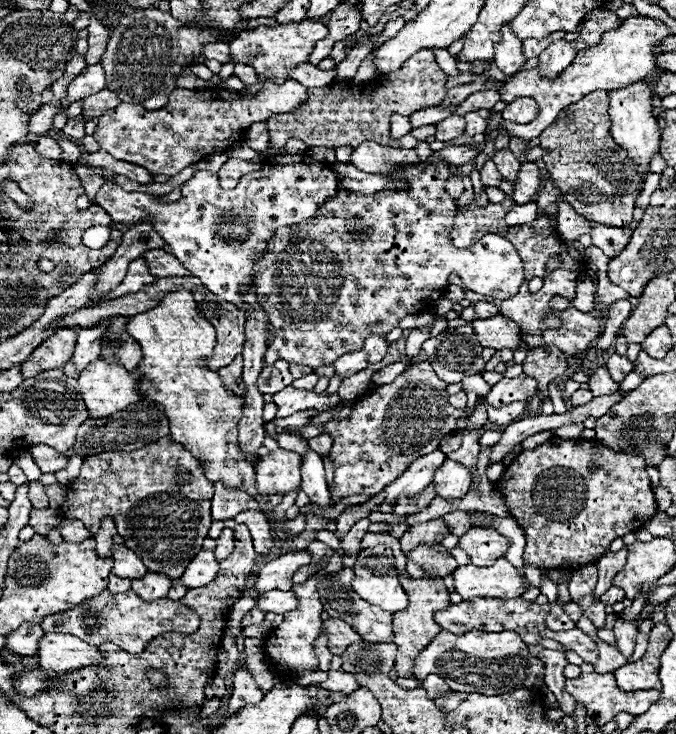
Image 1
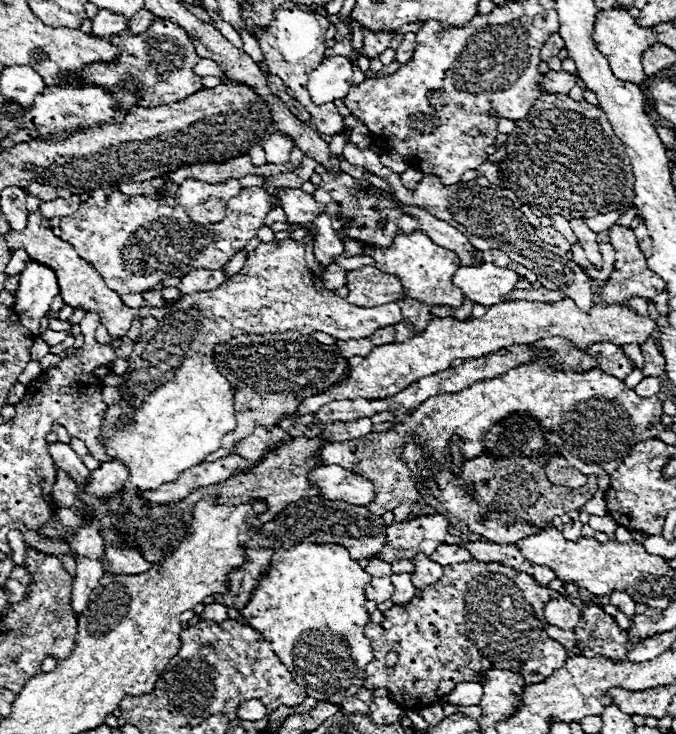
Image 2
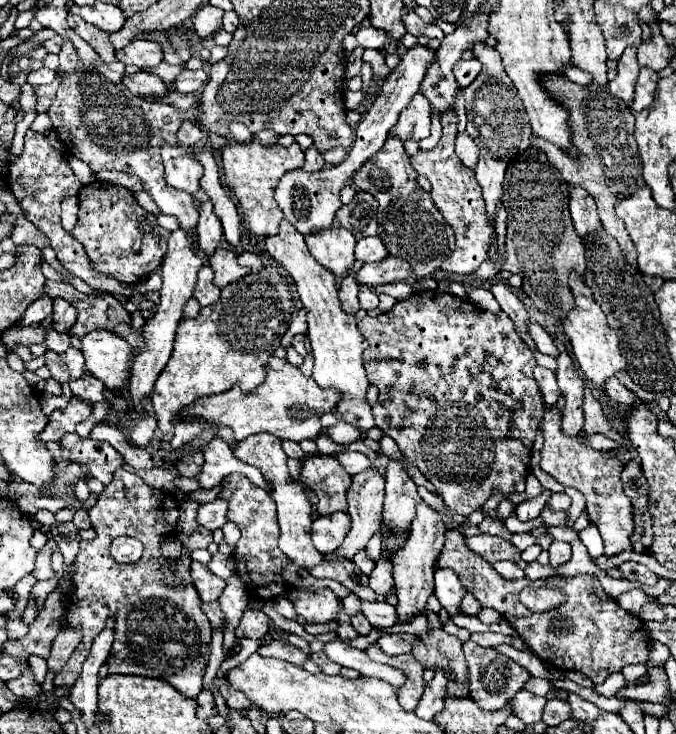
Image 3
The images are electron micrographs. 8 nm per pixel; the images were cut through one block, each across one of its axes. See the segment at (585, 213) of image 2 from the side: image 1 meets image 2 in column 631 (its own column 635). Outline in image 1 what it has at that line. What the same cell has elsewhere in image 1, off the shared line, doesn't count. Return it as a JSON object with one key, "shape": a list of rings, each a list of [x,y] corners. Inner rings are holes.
{"shape":[[[596,90],[568,104],[554,124],[550,124],[540,136],[544,148],[542,160],[550,172],[556,188],[566,196],[574,210],[592,222],[624,228],[632,222],[634,202],[642,192],[642,178],[638,166],[628,158],[628,152],[620,148],[610,136],[608,96],[605,90]]]}

